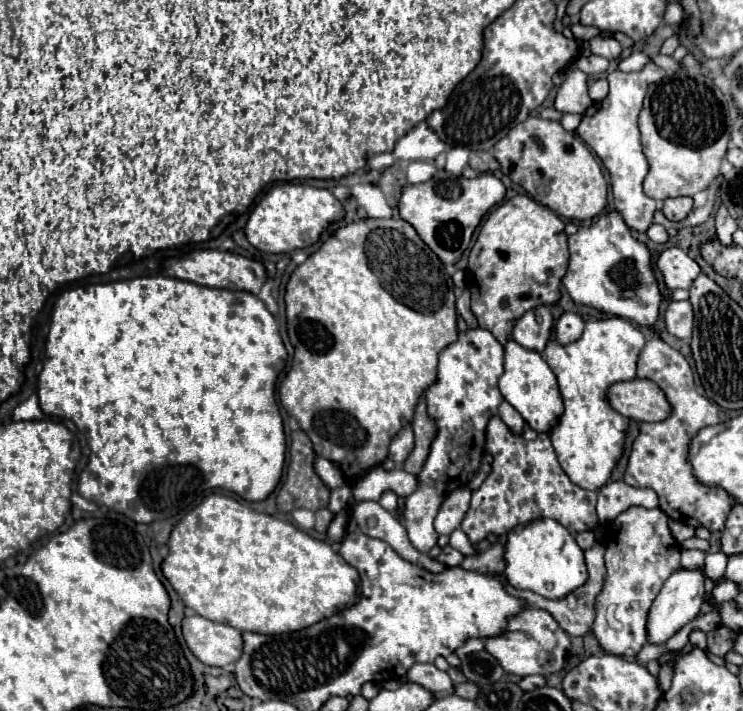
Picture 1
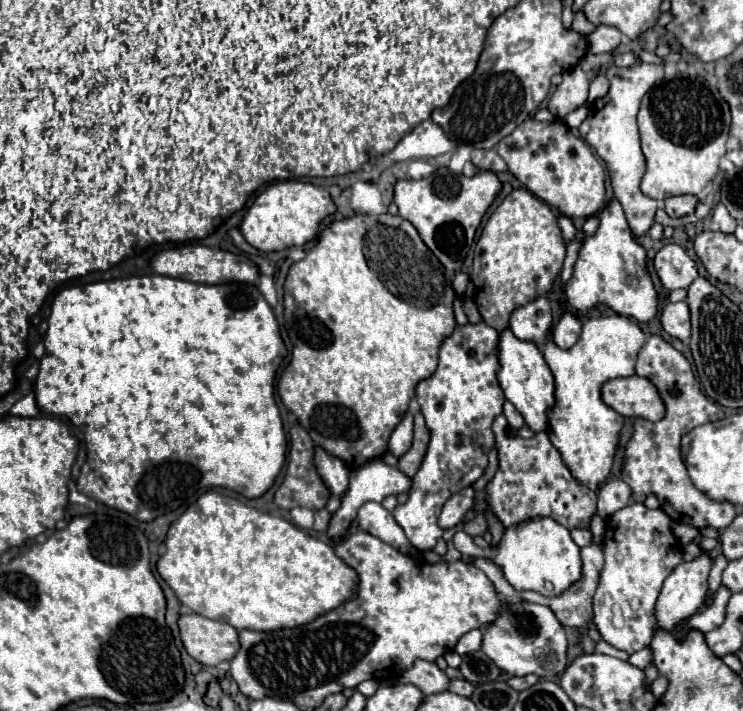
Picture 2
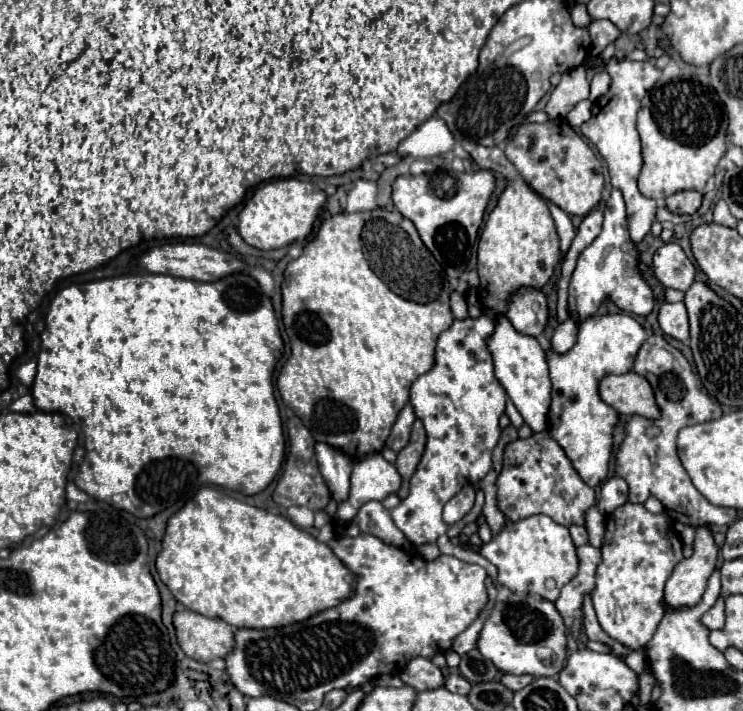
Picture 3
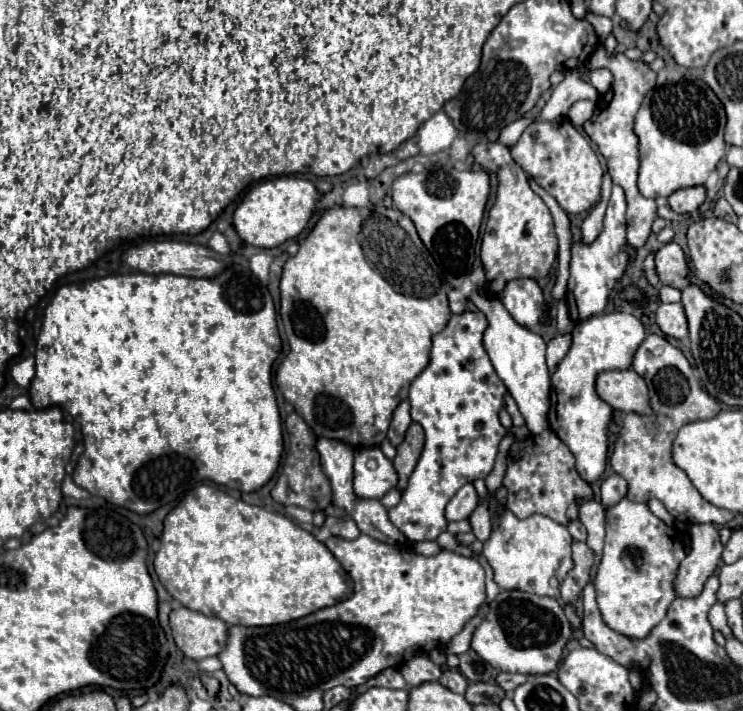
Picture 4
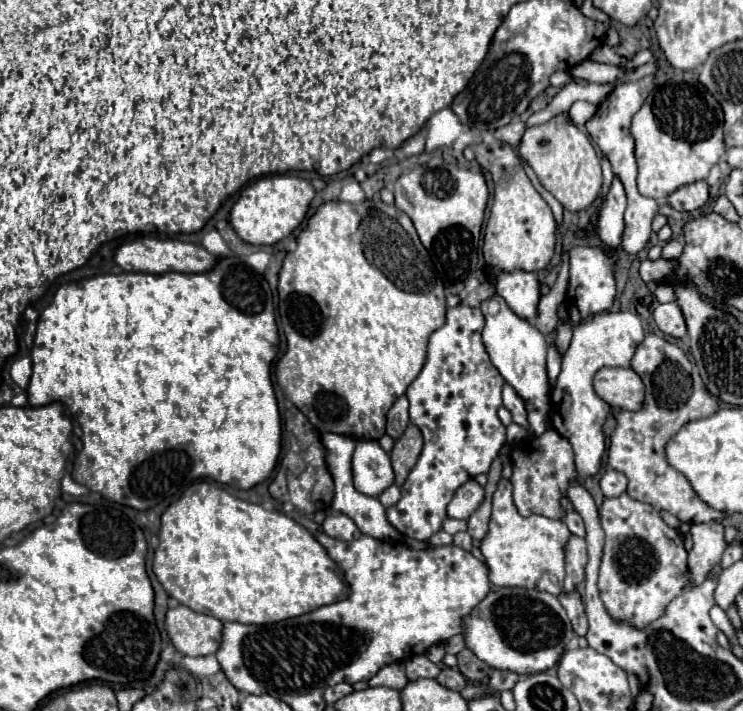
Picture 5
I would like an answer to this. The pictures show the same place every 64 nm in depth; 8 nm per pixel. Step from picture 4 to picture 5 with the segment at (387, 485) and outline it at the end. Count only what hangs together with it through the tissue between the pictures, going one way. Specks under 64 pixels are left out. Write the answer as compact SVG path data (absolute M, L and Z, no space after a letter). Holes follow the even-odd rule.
M358 440L352 456L352 476L358 492L378 496L394 484L390 456L380 448L378 440Z

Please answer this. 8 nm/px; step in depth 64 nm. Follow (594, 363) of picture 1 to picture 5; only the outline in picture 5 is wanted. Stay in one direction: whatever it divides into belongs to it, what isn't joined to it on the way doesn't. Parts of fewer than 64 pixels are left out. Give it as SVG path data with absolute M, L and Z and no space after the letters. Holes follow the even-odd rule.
M602 312L574 326L570 348L562 358L562 372L550 394L550 420L556 432L560 432L572 444L576 472L580 478L592 476L600 470L600 460L606 450L602 424L610 406L594 392L592 378L604 366L628 368L642 340L642 322L632 312Z

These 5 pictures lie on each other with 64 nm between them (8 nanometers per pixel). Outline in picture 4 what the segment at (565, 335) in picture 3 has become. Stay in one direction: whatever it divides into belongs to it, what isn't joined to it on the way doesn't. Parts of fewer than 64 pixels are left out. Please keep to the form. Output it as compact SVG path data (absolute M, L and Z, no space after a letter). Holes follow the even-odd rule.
M556 336L556 338L552 338L552 340L548 342L546 360L548 360L548 370L550 370L550 374L556 372L556 366L558 366L560 360L566 356L568 344L570 344L570 336Z

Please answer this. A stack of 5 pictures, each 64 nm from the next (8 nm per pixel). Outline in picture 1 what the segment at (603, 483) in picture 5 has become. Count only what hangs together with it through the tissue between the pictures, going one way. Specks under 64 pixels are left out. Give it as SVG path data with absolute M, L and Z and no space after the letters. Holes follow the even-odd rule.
M608 482L598 490L598 518L600 522L614 520L620 512L624 512L630 506L644 506L644 508L656 508L658 496L650 488L634 488L626 482Z

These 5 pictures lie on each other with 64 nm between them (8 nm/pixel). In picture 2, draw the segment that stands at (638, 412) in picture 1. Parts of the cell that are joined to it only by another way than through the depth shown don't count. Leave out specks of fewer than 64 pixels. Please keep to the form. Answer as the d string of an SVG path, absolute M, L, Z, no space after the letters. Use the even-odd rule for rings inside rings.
M642 376L608 380L602 386L602 400L626 418L656 422L664 416L664 404L656 392L656 386Z

